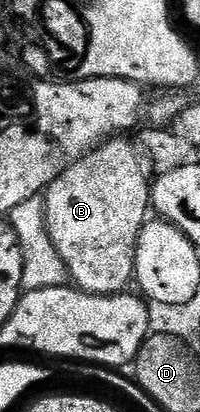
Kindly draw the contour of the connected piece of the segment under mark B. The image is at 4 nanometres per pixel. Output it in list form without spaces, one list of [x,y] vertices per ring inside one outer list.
[[[111,137],[99,143],[98,146],[87,153],[83,159],[72,164],[71,167],[69,167],[68,170],[51,185],[51,187],[47,187],[44,192],[47,232],[51,237],[52,245],[55,246],[56,253],[63,259],[69,282],[77,287],[78,290],[87,291],[93,295],[117,295],[125,292],[127,288],[129,288],[126,287],[129,283],[131,286],[132,280],[134,279],[134,254],[138,248],[138,238],[142,232],[142,226],[148,221],[149,215],[146,214],[151,214],[152,211],[152,204],[150,202],[150,188],[152,183],[149,178],[146,180],[147,168],[140,158],[139,148],[135,146],[135,144],[134,148],[126,139],[129,138]]]

